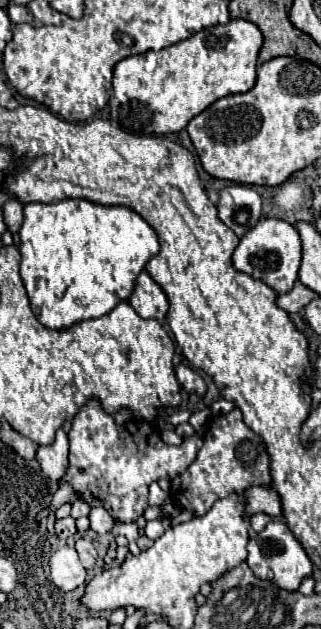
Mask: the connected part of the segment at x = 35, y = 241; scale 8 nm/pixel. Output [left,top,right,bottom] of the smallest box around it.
[20,199,158,329]

